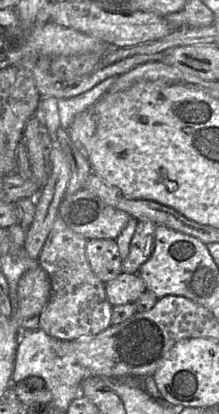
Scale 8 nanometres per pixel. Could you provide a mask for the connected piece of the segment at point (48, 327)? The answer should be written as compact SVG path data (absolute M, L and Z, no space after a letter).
M57 215L38 258L51 282L50 299L39 316L39 328L62 341L93 337L111 326L113 306L106 296L105 283L93 272L86 257L87 240L73 232Z

